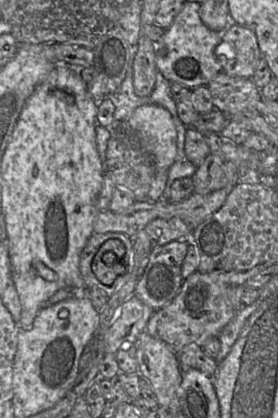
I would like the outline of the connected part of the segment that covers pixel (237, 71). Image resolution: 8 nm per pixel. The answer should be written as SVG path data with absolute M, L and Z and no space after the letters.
M230 23L222 33L222 41L230 43L236 50L232 59L223 54L216 56L222 71L233 77L252 78L262 57L255 33L249 28Z

